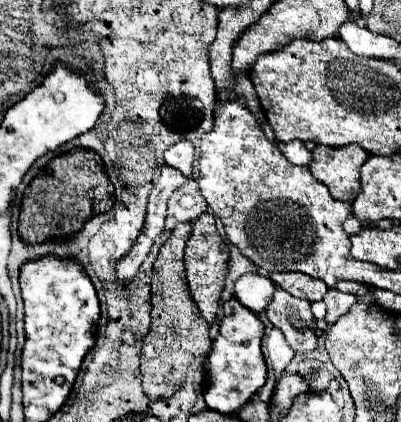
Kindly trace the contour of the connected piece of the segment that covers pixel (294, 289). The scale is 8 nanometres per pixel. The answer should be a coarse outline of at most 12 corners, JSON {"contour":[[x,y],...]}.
{"contour":[[271,272],[269,278],[301,298],[301,272]]}

